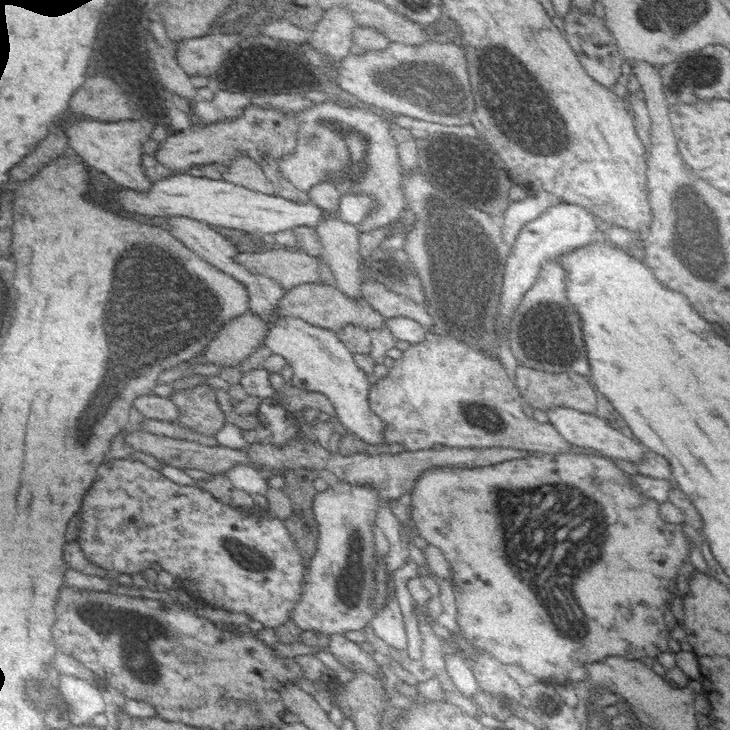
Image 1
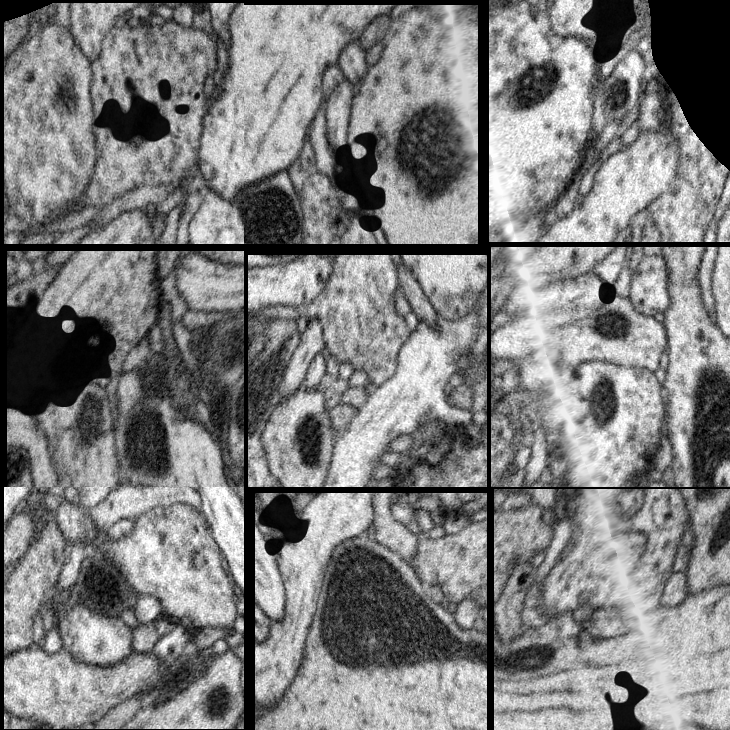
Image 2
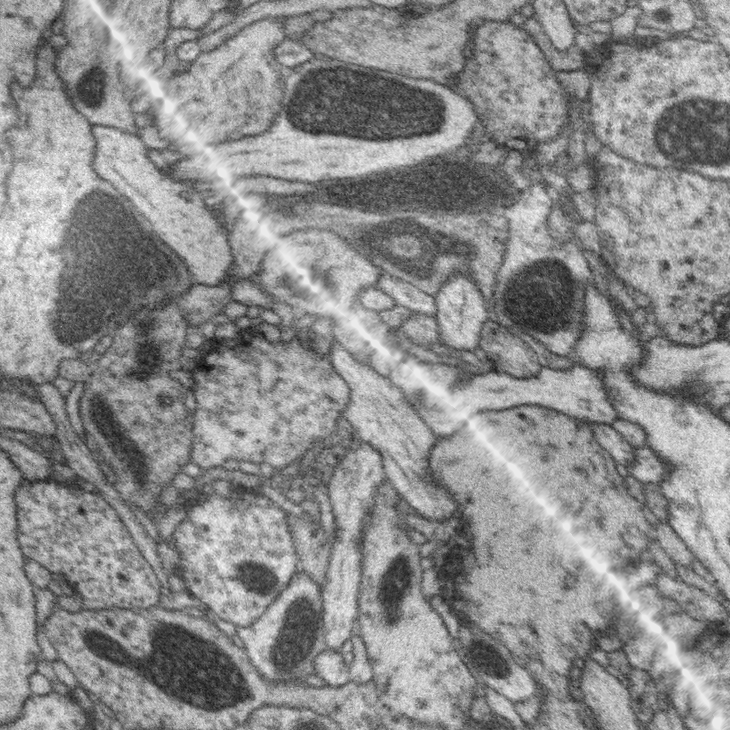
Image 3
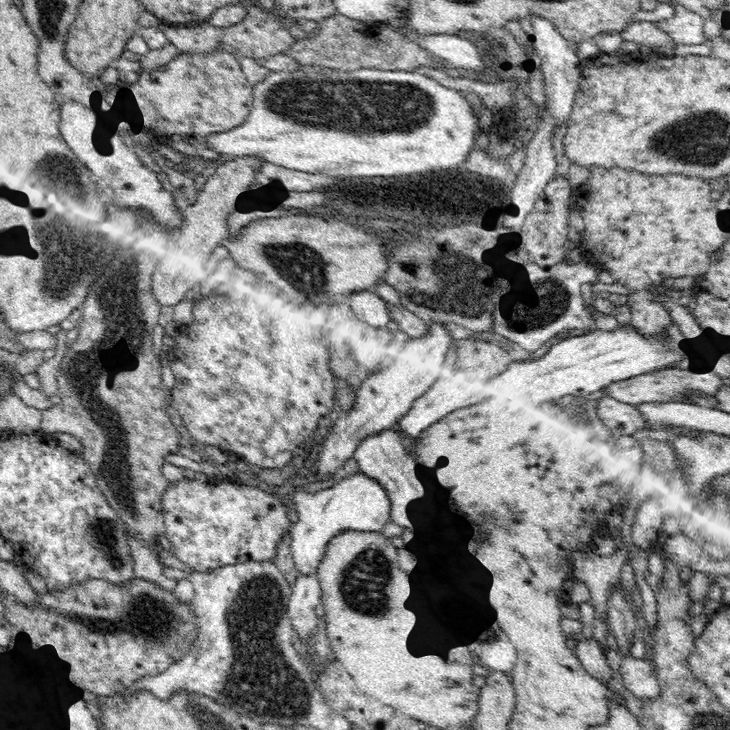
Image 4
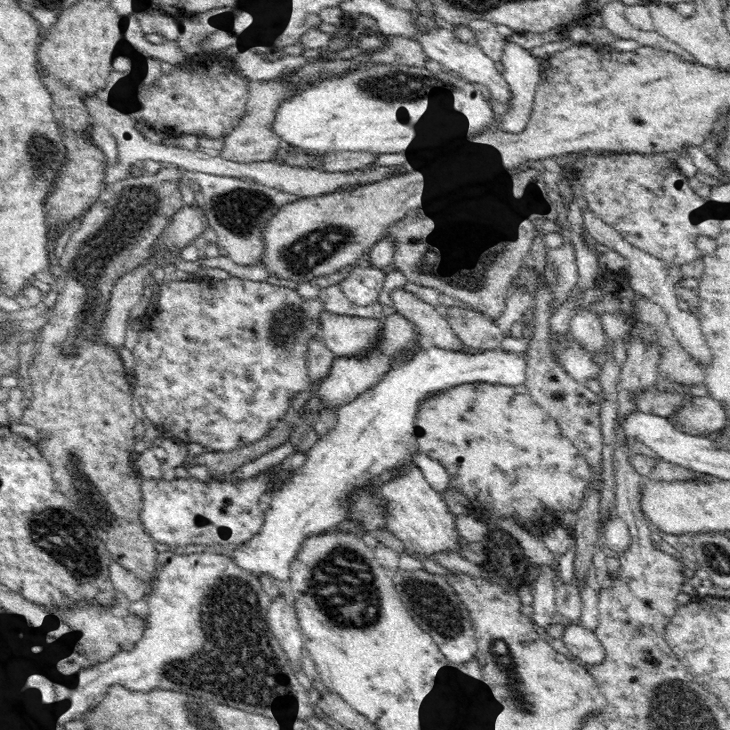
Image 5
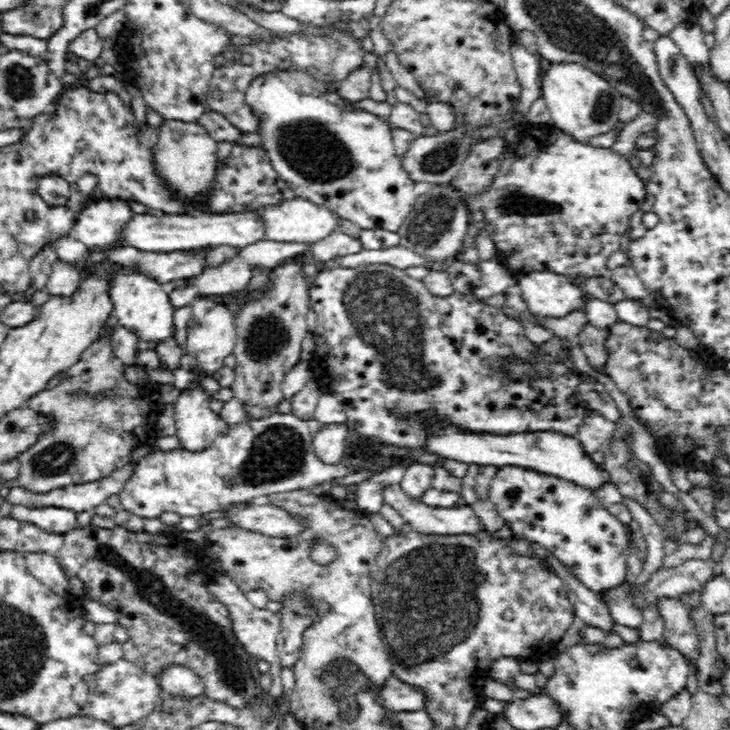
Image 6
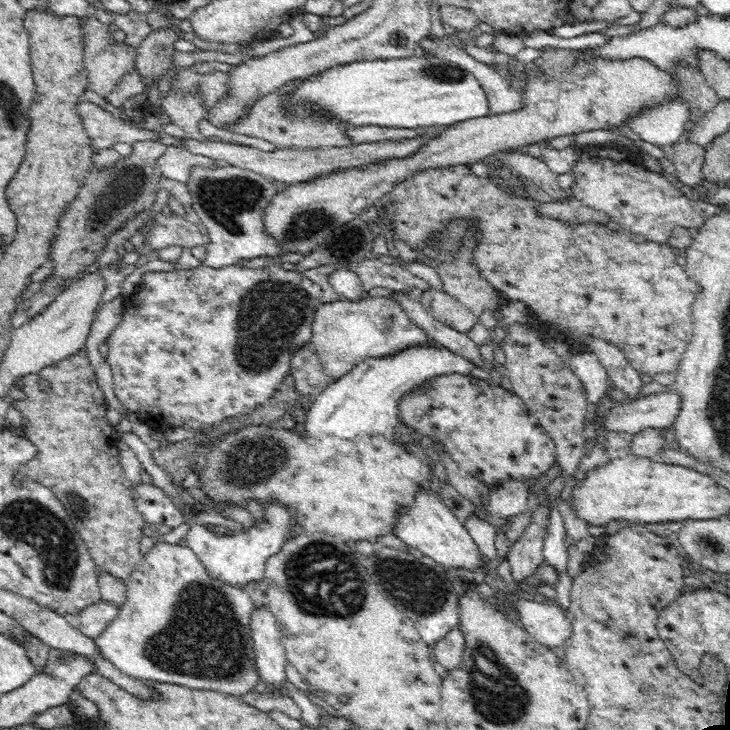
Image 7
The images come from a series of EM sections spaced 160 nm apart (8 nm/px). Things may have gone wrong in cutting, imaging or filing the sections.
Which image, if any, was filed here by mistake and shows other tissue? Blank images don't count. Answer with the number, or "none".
6

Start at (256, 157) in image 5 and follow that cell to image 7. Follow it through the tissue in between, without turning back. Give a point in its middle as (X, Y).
(401, 17)

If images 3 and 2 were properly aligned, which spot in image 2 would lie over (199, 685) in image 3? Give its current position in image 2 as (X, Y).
(724, 431)

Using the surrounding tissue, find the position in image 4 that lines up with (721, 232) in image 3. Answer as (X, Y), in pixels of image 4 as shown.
(716, 236)

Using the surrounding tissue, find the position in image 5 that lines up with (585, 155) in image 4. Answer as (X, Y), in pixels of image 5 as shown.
(580, 150)

